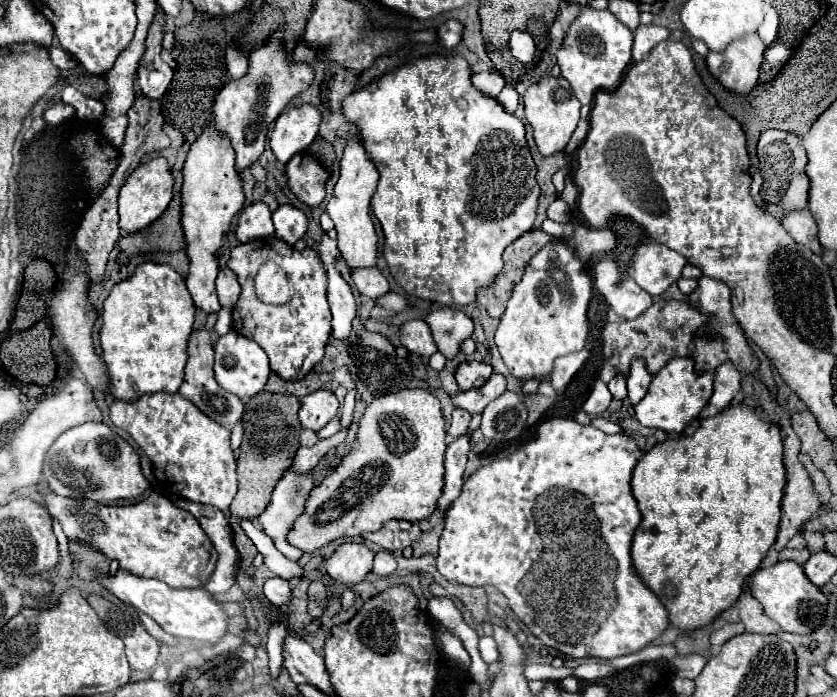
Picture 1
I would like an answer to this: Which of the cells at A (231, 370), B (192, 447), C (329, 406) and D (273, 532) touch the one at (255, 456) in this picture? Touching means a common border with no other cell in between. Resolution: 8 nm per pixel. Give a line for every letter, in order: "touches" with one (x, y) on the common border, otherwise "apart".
A: touches (255, 395)
B: touches (237, 482)
C: touches (298, 416)
D: touches (264, 507)

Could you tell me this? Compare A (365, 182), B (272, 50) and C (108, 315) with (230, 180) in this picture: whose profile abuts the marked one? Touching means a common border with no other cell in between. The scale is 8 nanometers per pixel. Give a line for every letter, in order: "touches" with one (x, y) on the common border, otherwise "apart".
A: apart
B: touches (230, 144)
C: touches (189, 293)

